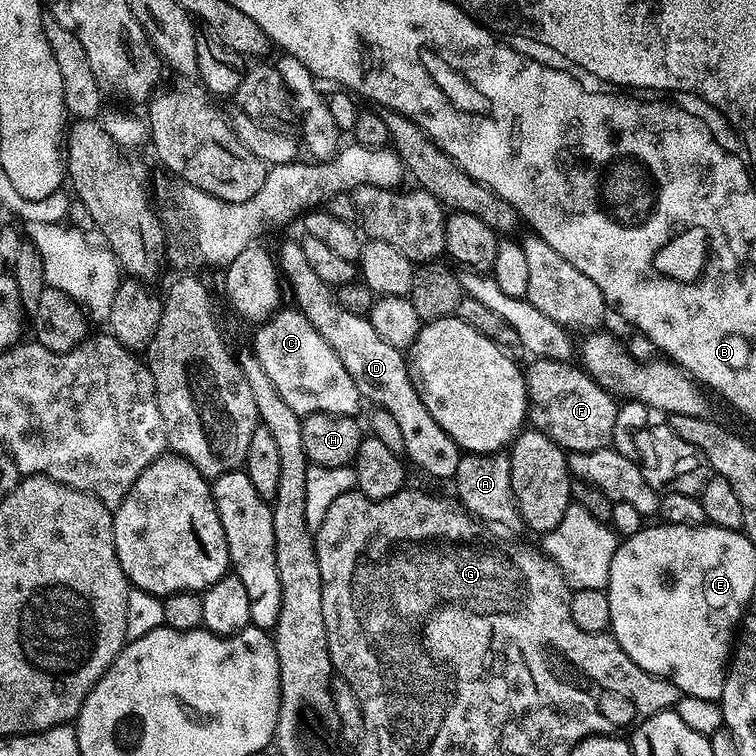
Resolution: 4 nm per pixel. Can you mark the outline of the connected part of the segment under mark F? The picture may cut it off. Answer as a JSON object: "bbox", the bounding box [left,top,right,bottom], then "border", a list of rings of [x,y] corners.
{"bbox":[524,359,618,452],"border":[[[537,359],[531,363],[524,372],[531,427],[546,433],[568,452],[593,452],[609,447],[618,407],[617,401],[612,401],[613,393],[596,383],[587,371],[571,368],[571,363]]]}

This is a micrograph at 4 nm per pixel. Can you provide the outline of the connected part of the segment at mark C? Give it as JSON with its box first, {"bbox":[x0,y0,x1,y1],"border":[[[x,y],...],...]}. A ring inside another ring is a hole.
{"bbox":[254,307,362,418],"border":[[[295,307],[286,308],[273,312],[262,326],[257,327],[260,329],[256,332],[254,343],[258,362],[262,362],[270,382],[274,382],[274,390],[278,390],[286,406],[302,418],[315,412],[356,416],[362,405],[362,397],[358,386],[354,386],[354,378],[346,374],[346,366],[342,366],[330,342],[326,342],[326,338],[310,326],[305,316]]]}

